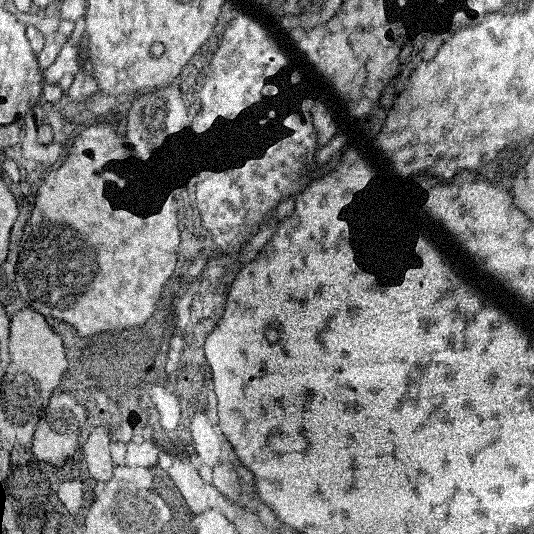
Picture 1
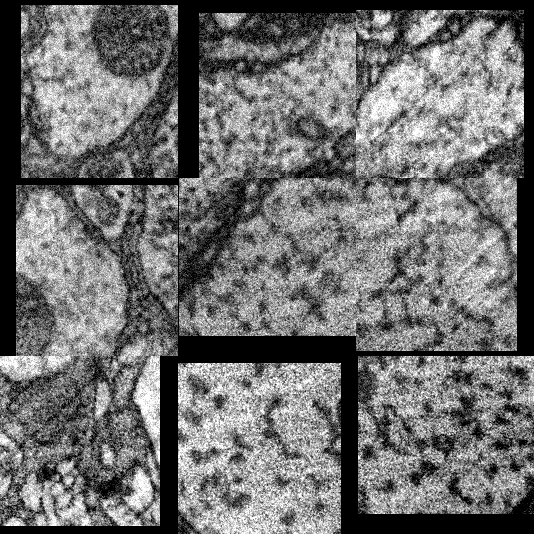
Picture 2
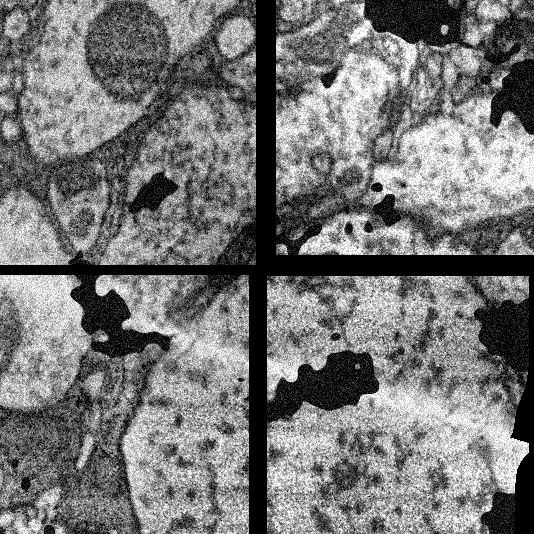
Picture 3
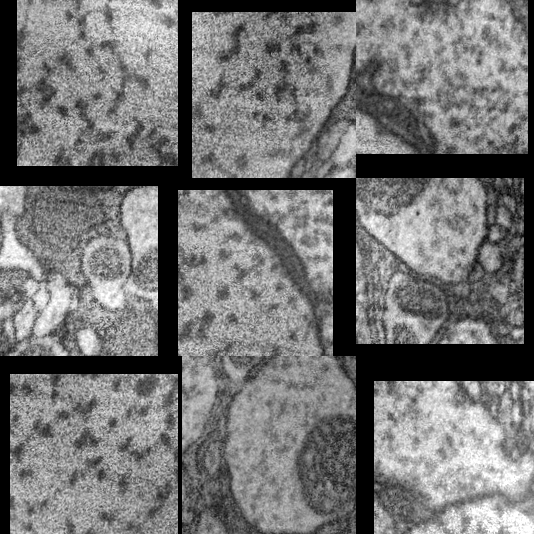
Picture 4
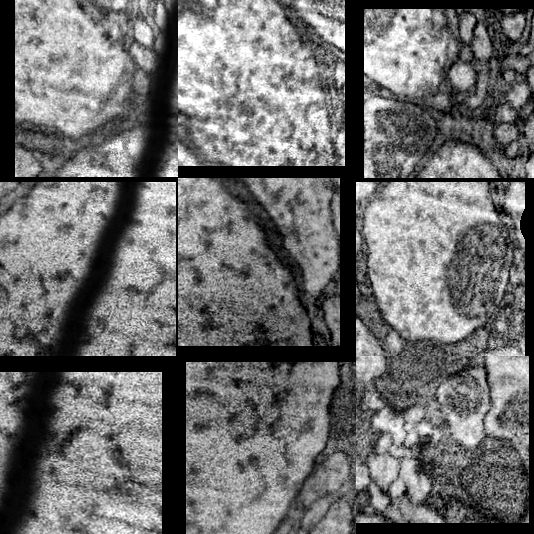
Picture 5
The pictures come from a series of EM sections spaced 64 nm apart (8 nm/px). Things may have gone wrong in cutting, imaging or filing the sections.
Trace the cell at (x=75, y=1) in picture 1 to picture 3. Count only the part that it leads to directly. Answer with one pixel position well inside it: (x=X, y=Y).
(x=5, y=83)

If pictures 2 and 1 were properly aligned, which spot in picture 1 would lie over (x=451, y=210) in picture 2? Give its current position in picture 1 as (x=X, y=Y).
(x=496, y=214)

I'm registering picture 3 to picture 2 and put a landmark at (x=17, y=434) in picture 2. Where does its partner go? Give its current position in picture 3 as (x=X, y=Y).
(x=0, y=462)

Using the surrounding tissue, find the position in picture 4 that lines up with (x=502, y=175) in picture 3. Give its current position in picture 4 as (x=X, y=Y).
(x=401, y=449)

